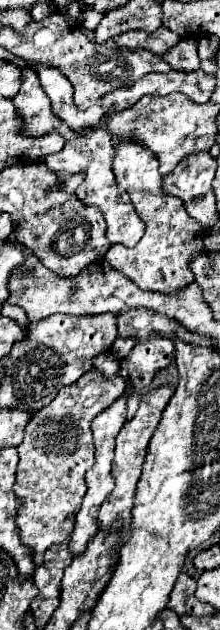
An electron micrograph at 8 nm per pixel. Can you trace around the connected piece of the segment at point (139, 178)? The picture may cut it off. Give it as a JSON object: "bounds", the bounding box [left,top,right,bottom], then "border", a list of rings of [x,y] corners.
{"bounds":[105,142,203,292],"border":[[[123,142],[115,150],[113,160],[113,172],[117,178],[119,188],[123,188],[139,214],[139,218],[145,222],[147,230],[141,242],[133,248],[123,248],[121,244],[113,244],[105,260],[119,272],[127,274],[129,280],[133,280],[141,290],[151,292],[175,292],[179,288],[185,288],[193,282],[191,278],[191,258],[203,250],[203,228],[189,218],[189,214],[183,208],[183,202],[179,198],[169,196],[161,190],[161,174],[159,174],[159,162],[151,150],[145,150],[143,146],[135,142]]]}

